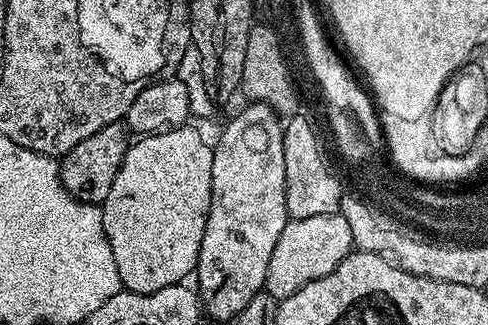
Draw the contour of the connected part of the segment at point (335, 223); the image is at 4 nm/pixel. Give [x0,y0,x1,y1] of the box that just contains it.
[264,212,353,300]

